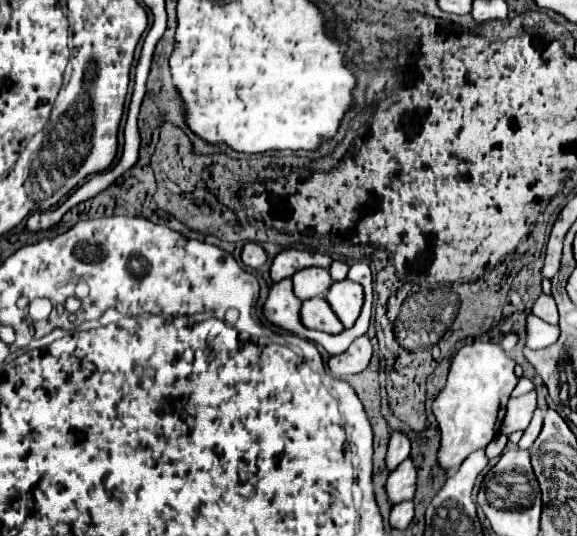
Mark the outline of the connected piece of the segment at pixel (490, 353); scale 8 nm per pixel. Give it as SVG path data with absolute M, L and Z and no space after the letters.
M472 343L464 345L452 357L448 381L432 401L432 411L442 437L438 447L438 465L446 473L454 473L470 453L486 447L486 443L500 431L506 401L514 387L514 359L508 357L500 345Z

